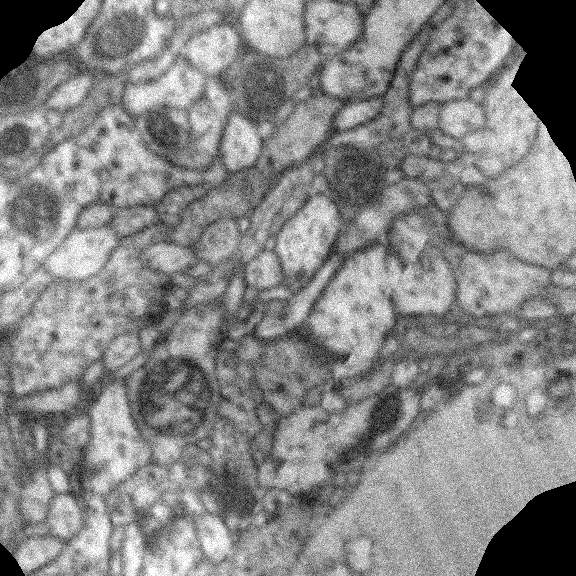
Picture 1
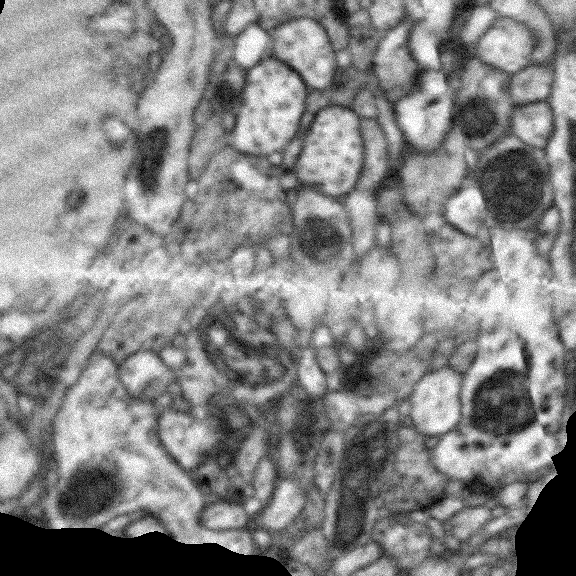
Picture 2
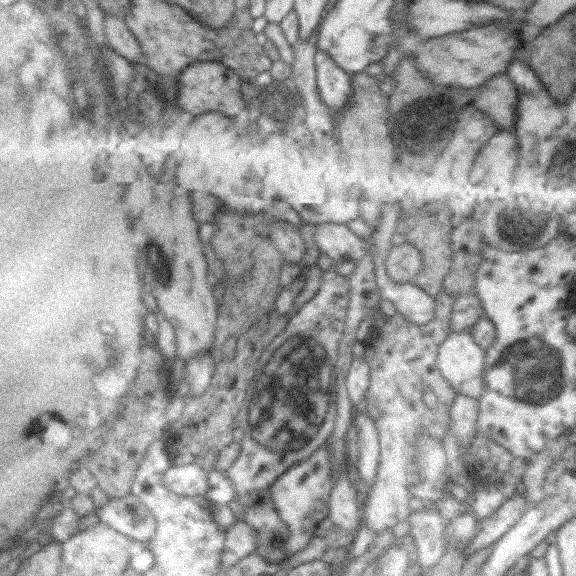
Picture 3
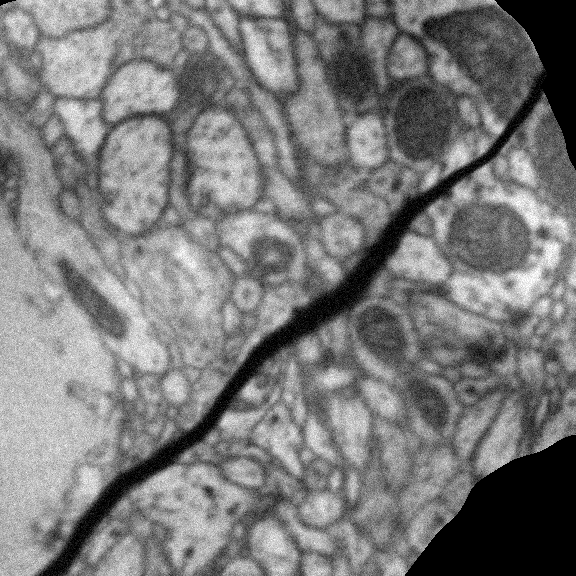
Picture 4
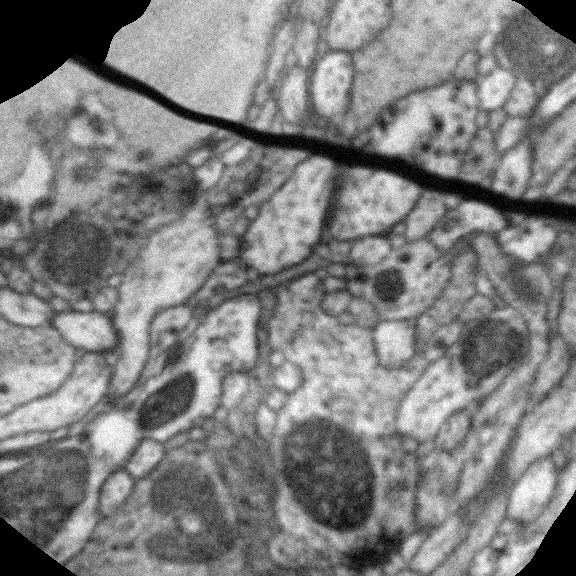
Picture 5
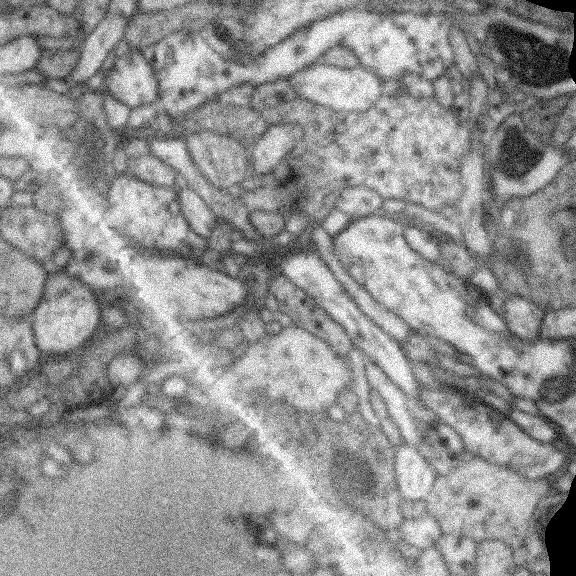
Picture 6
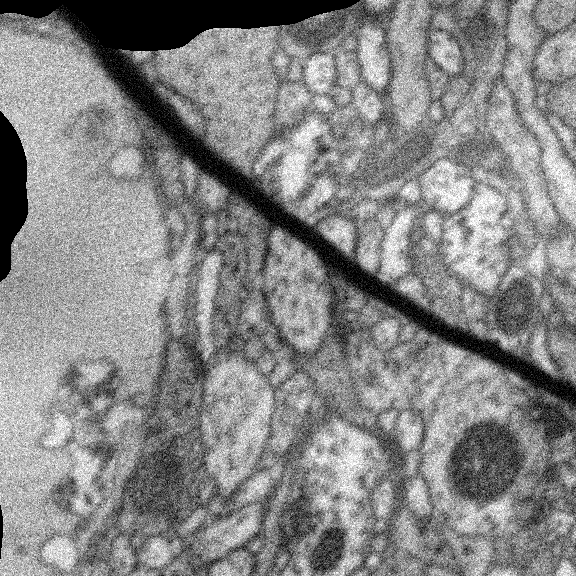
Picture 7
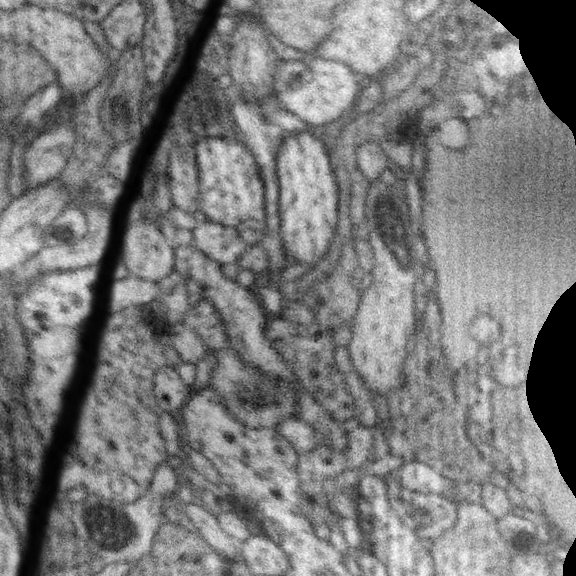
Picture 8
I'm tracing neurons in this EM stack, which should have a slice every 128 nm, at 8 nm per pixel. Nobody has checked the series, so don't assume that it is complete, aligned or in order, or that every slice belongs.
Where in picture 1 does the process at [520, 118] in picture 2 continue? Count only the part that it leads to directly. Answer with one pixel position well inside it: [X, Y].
[182, 82]

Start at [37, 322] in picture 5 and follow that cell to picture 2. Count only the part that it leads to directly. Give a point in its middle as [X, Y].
[144, 375]

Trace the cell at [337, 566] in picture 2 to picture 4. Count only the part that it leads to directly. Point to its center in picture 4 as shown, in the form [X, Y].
[476, 423]

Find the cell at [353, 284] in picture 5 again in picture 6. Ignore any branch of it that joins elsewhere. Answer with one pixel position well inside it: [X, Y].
[223, 162]

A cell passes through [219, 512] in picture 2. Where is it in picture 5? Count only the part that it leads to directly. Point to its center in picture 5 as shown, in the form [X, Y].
[147, 456]

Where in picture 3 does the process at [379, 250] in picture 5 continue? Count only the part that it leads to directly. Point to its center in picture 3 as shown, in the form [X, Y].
[341, 243]

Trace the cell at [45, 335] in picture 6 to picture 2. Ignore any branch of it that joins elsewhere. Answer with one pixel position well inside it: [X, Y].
[304, 46]

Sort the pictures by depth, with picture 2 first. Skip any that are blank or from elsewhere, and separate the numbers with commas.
2, 4, 3, 1, 8, 6, 7, 5

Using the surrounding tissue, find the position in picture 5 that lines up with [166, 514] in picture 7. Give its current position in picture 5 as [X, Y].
[70, 290]

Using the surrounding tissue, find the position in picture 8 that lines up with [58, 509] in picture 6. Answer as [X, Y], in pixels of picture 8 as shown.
[516, 119]

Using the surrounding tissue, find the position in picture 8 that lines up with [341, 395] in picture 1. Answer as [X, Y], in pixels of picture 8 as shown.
[349, 229]

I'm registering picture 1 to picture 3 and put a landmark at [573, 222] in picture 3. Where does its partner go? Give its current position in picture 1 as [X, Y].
[128, 93]

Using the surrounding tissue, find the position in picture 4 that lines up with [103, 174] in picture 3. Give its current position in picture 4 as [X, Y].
[24, 218]

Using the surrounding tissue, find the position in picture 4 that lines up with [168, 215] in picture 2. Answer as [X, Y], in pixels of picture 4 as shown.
[147, 342]

